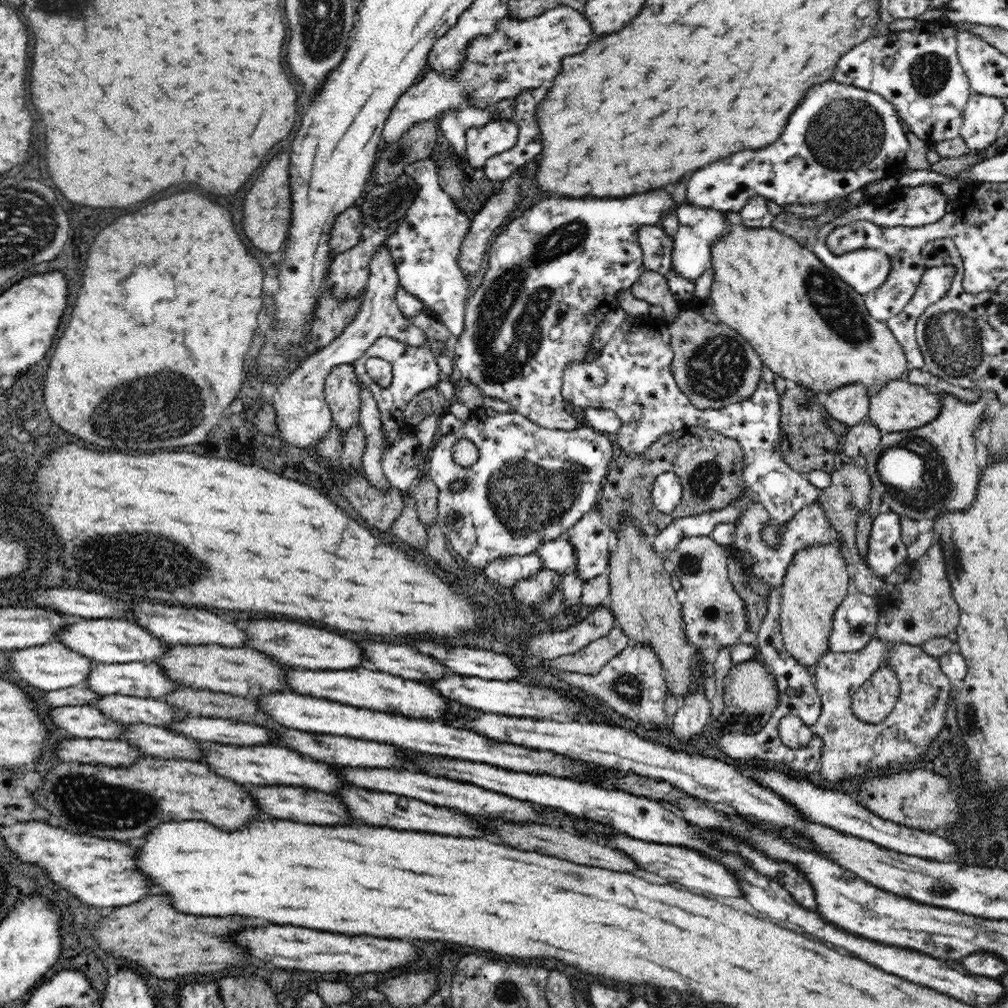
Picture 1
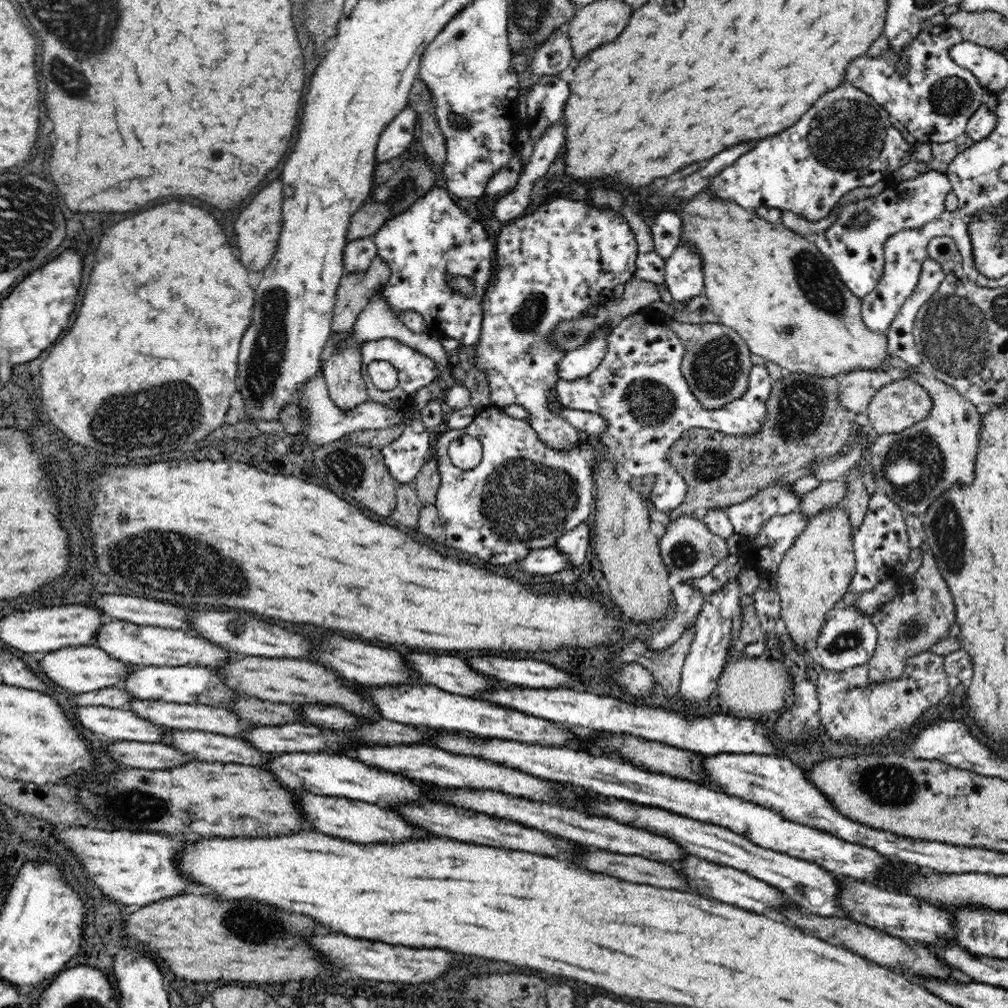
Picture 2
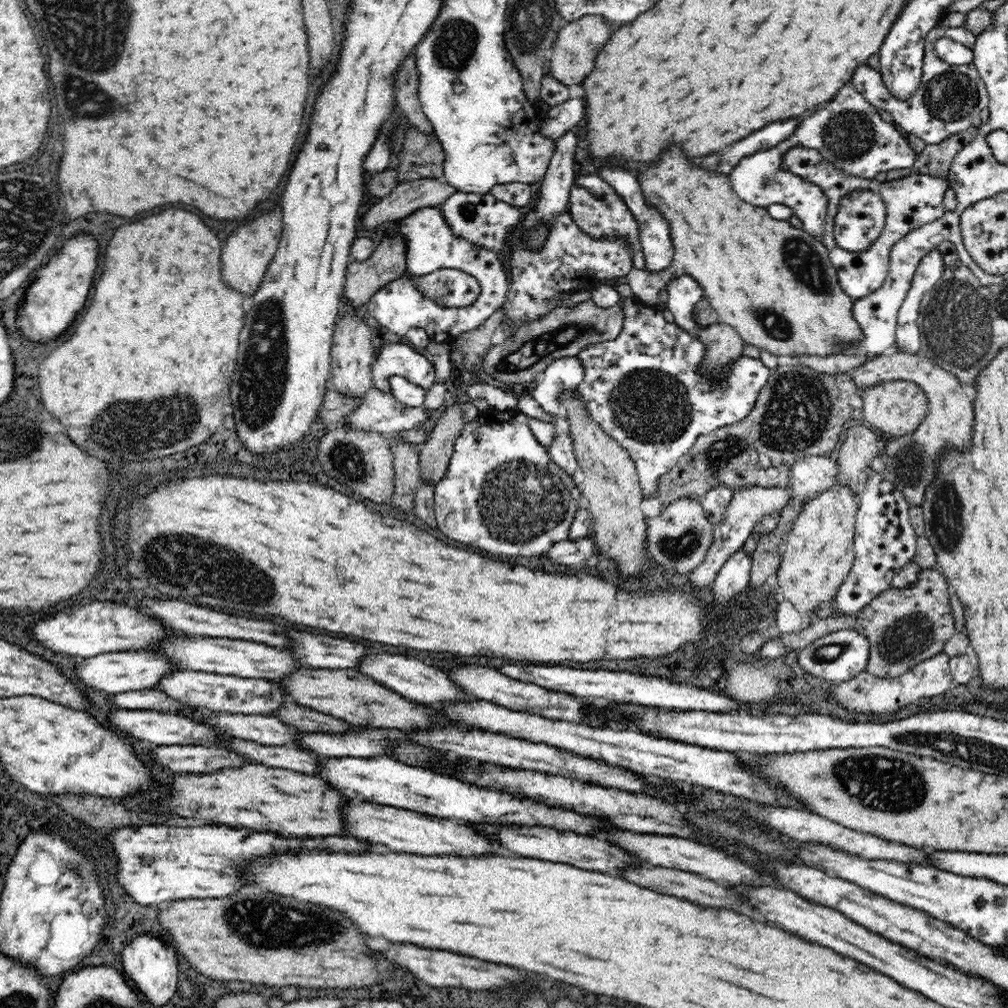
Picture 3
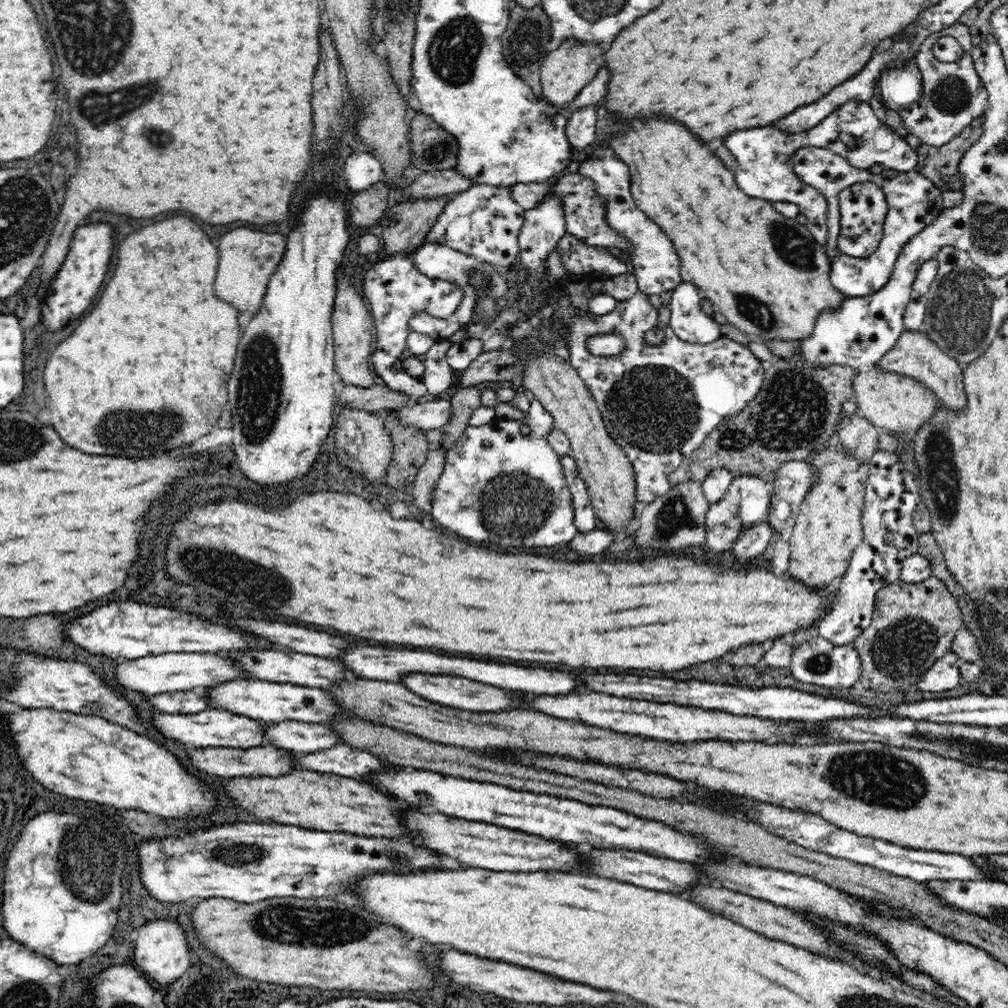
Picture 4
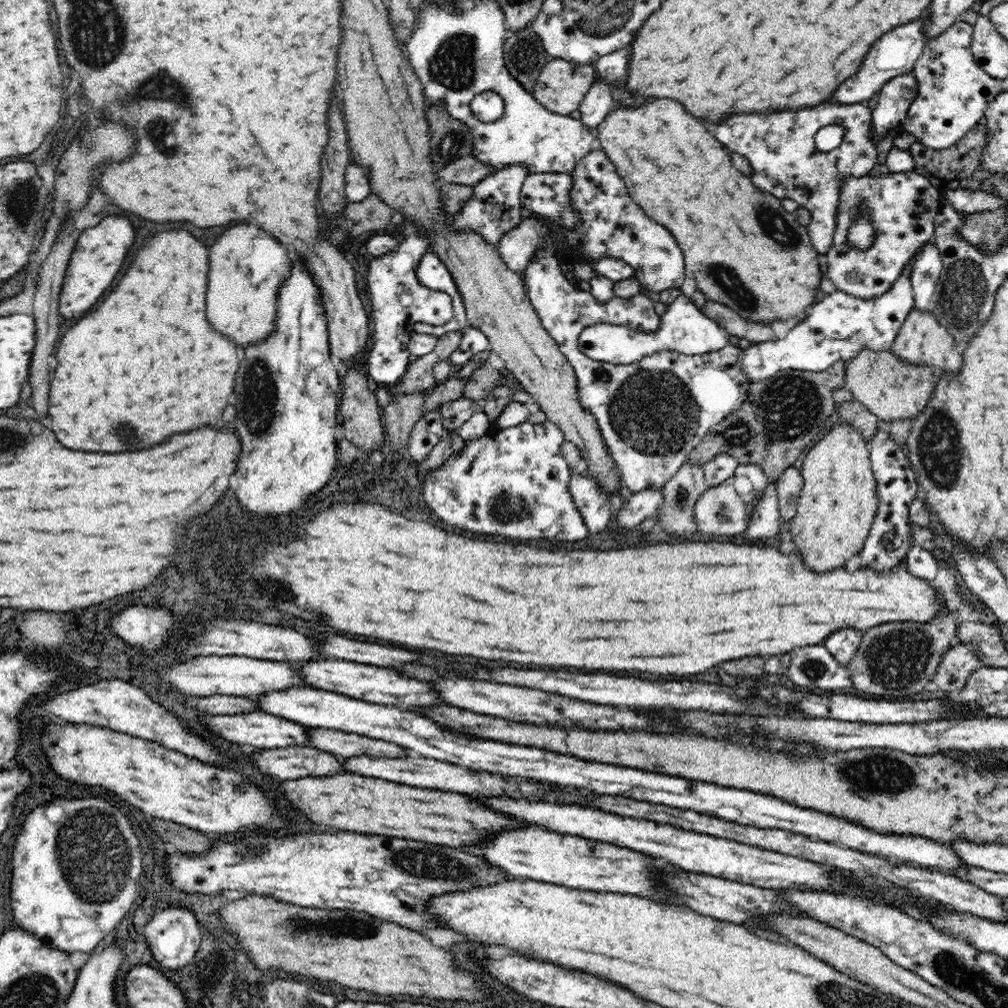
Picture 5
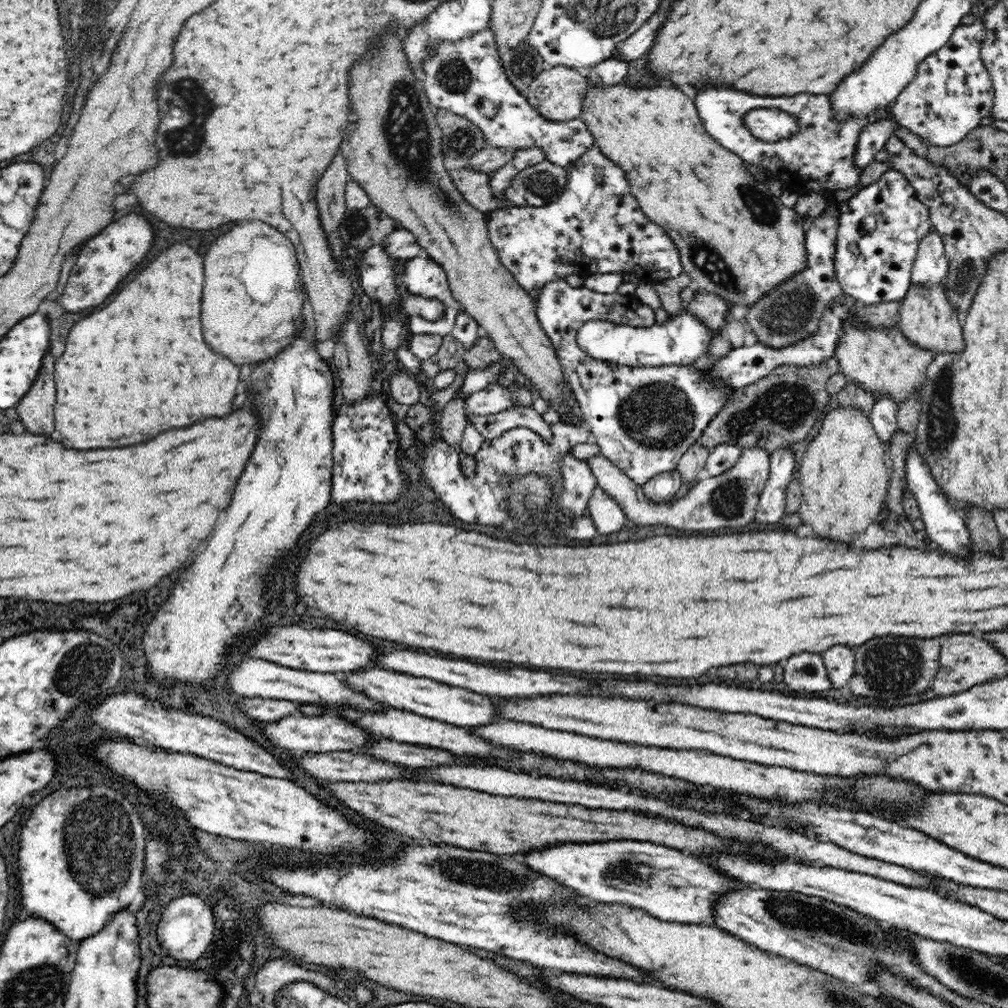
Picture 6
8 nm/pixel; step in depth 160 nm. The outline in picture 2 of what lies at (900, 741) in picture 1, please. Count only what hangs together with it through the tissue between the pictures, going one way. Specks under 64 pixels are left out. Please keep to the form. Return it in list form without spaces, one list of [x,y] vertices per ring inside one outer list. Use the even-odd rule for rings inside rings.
[[[931,650],[916,654],[908,659],[904,667],[902,676],[894,680],[882,681],[879,683],[870,683],[869,676],[869,662],[854,666],[854,668],[846,668],[842,672],[836,670],[826,670],[818,673],[817,681],[817,697],[819,700],[819,715],[822,725],[824,726],[828,736],[836,742],[856,742],[860,746],[867,744],[882,744],[883,742],[890,742],[894,732],[908,734],[910,736],[913,731],[910,726],[918,724],[918,718],[921,718],[938,700],[942,700],[948,694],[948,676],[944,668],[944,657],[937,655]]]

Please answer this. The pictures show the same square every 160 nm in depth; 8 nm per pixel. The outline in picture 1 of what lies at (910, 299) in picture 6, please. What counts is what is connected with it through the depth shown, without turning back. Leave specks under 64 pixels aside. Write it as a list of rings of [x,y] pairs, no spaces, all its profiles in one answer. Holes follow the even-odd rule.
[[[862,383],[849,384],[828,393],[823,405],[830,418],[854,426],[862,423],[862,419],[869,414],[870,396]],[[982,391],[976,402],[967,403],[952,395],[938,394],[941,397],[942,410],[938,418],[930,424],[914,430],[899,433],[883,433],[879,445],[867,456],[866,471],[871,478],[872,490],[881,500],[899,516],[912,520],[934,520],[948,511],[966,510],[976,498],[979,474],[976,464],[976,443],[974,434],[984,419],[984,412],[989,401],[997,399],[994,392]]]

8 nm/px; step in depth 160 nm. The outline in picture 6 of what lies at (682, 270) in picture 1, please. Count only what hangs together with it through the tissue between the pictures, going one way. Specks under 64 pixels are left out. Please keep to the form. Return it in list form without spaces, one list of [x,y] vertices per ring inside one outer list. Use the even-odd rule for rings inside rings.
[[[686,308],[676,317],[668,318],[664,324],[649,327],[620,325],[607,320],[585,322],[577,332],[578,347],[588,356],[604,364],[619,364],[638,368],[642,366],[688,366],[708,352],[712,340],[710,328],[690,315]]]

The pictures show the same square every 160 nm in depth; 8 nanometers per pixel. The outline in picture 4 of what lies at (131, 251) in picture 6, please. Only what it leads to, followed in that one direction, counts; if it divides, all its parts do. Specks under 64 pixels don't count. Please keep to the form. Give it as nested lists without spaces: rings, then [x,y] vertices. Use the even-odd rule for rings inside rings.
[[[92,224],[80,226],[72,238],[72,246],[66,255],[59,274],[51,282],[48,293],[43,298],[41,322],[46,330],[60,330],[68,326],[72,320],[80,318],[96,300],[100,286],[106,280],[112,256],[114,256],[114,230],[110,224]]]

